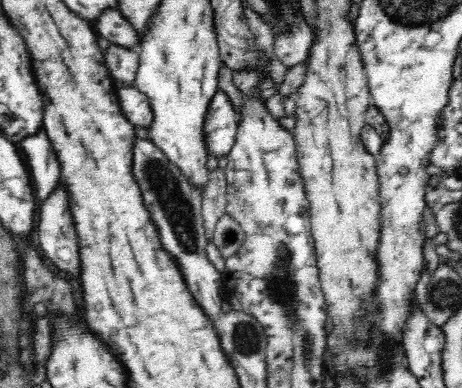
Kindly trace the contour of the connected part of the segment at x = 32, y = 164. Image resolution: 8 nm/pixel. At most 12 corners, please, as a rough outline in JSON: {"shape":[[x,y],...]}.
{"shape":[[42,126],[26,135],[34,192],[45,199],[61,178],[52,141]]}

